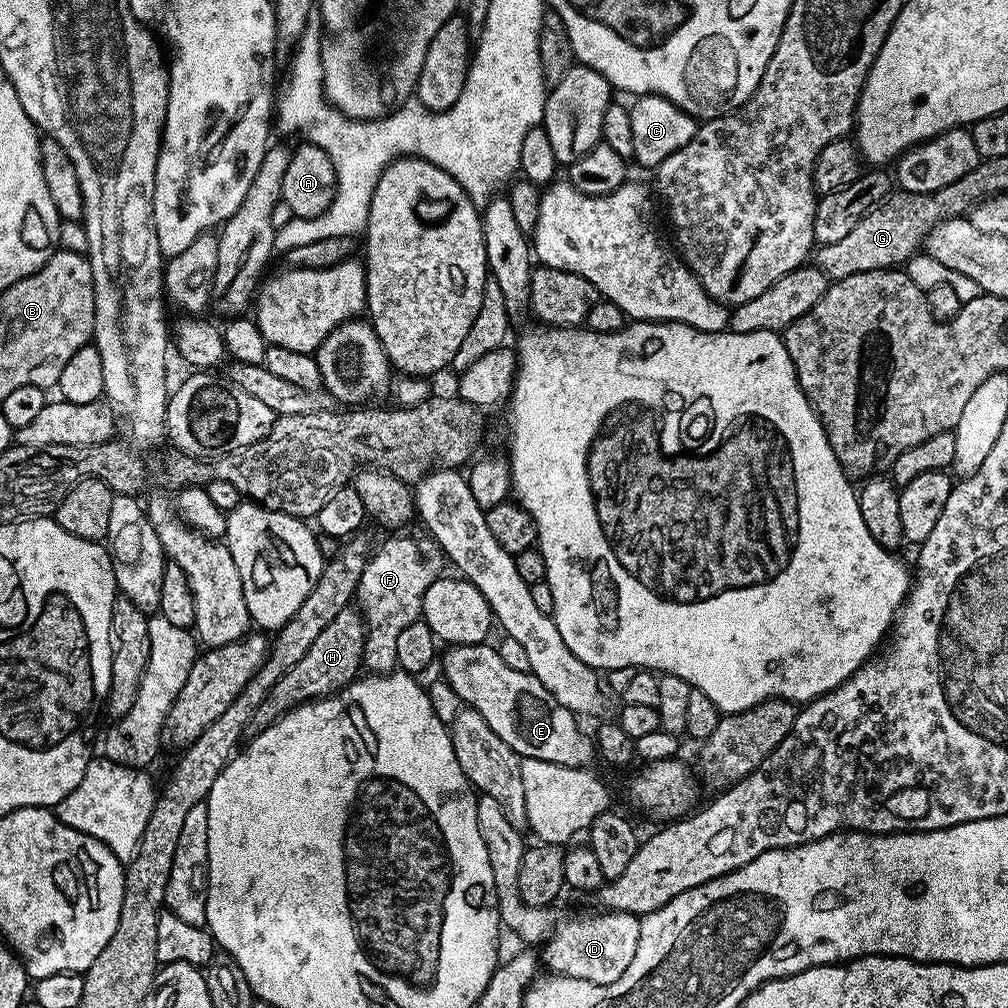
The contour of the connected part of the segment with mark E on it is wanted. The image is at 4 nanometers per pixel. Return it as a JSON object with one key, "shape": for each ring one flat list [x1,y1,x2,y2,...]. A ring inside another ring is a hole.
{"shape":[[488,642,453,644,443,649,442,679,451,686,454,694,458,694,458,698,467,707,478,710,478,714,486,718,486,726,490,726,490,730,494,730,494,734,498,734,498,738,502,738,502,742,506,742,506,746,510,746,510,750,514,750,517,756,525,760,554,762,558,766,591,769,592,763,597,763,598,760,596,742,589,733,587,736,580,729,581,721,576,713,566,710,566,706,562,706,562,702,558,702,558,698,554,698,554,694,550,694,550,690,546,690,546,686,542,686,542,682,538,682,538,678,531,672,513,670,511,666,506,666,506,662,502,662,499,651,493,645,491,648,490,645,491,643]]}

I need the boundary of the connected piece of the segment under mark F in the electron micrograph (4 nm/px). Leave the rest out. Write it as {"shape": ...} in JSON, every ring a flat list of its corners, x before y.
{"shape":[[404,534,389,535,392,537,377,552,375,549,371,553,354,597,366,628,362,664,372,674,387,674,397,667,398,637,406,626,410,626,410,622,421,619,423,595,434,579,431,566,424,561,415,542,408,536,400,535]]}

